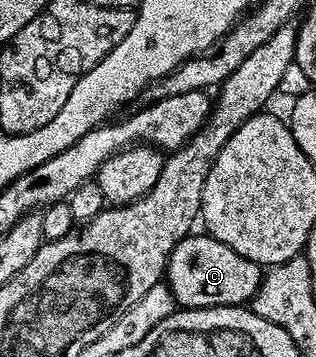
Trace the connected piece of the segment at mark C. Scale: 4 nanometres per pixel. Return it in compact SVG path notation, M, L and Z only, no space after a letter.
M194 232L185 237L169 253L169 263L165 266L163 277L168 284L169 292L173 294L174 302L183 309L206 309L216 305L244 306L246 303L252 302L257 288L261 285L262 266L258 265L256 261L239 255L239 251L227 247L227 243L210 237L208 232L200 232Z

